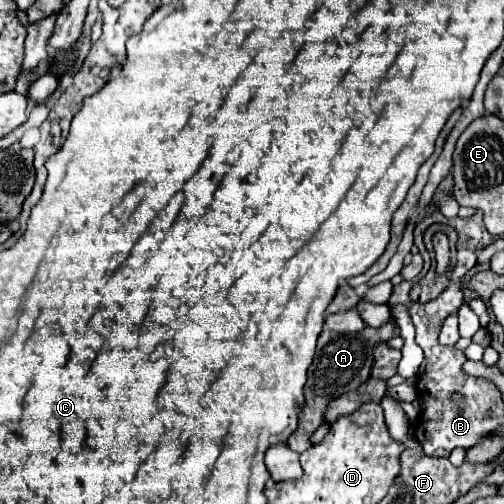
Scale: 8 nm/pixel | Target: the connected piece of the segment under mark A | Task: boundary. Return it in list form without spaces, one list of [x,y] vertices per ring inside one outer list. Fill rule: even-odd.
[[[394,320],[386,322],[380,328],[366,326],[366,330],[360,330],[354,334],[340,334],[328,328],[322,330],[318,338],[318,348],[316,348],[316,360],[308,370],[308,382],[304,386],[304,408],[298,416],[298,428],[286,442],[290,450],[304,452],[310,446],[310,436],[322,424],[322,416],[328,400],[344,394],[350,388],[360,388],[370,378],[370,368],[374,362],[374,356],[372,356],[374,346],[378,342],[388,342],[394,336],[400,336],[400,328],[396,326]]]

